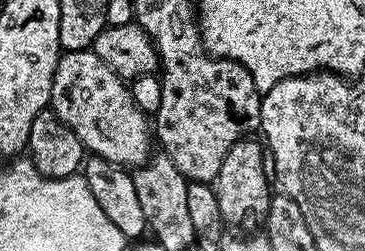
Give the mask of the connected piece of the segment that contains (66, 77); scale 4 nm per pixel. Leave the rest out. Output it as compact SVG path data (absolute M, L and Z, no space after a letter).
M91 50L61 55L52 79L50 108L78 134L82 146L93 157L135 170L148 163L153 155L154 132L149 117L134 102L131 87Z

